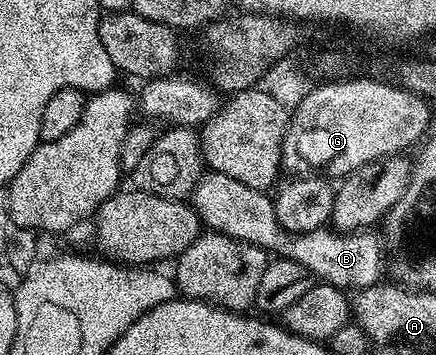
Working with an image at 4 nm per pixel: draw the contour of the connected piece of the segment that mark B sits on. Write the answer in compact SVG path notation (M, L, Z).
M217 175L218 181L218 226L217 233L232 236L241 242L269 252L271 255L296 260L312 272L318 282L327 282L347 292L357 292L369 286L379 285L382 278L383 239L369 229L339 232L323 228L303 234L289 234L280 226L274 211L274 198L265 190L248 188L232 176Z

